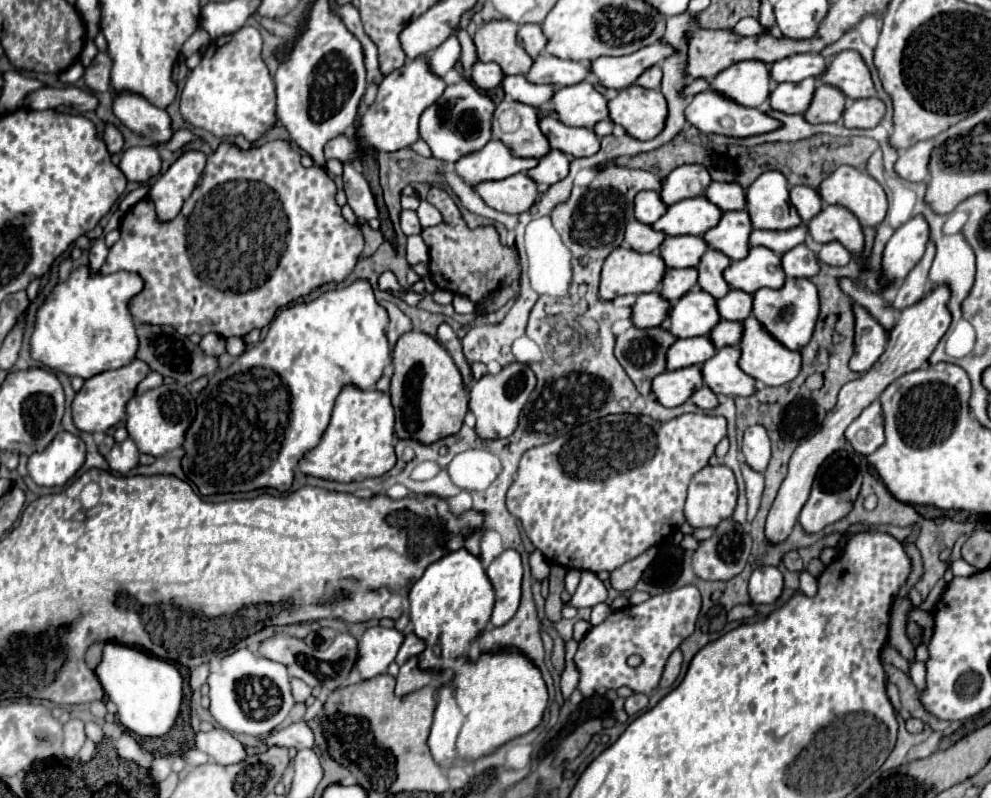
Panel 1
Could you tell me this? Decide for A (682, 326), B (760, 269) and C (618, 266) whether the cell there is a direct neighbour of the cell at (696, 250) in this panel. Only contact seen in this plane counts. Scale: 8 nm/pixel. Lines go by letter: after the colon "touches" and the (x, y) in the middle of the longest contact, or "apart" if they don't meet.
A: apart
B: apart
C: touches (663, 259)

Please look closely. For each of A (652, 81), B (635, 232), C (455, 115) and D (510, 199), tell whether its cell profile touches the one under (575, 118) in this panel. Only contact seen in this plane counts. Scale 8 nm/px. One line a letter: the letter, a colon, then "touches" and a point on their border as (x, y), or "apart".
A: apart
B: apart
C: apart
D: apart

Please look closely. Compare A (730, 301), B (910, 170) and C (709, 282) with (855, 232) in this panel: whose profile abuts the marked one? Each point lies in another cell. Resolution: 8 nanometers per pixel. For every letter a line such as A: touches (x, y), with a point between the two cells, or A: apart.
A: apart
B: apart
C: apart

